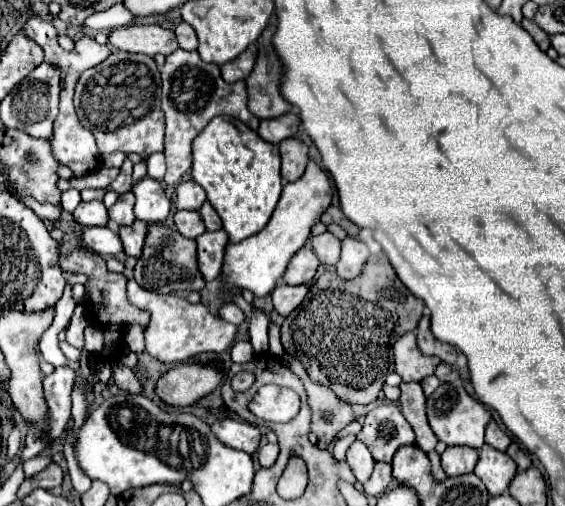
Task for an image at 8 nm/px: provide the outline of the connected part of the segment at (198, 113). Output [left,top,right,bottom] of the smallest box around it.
[162,49,260,185]

